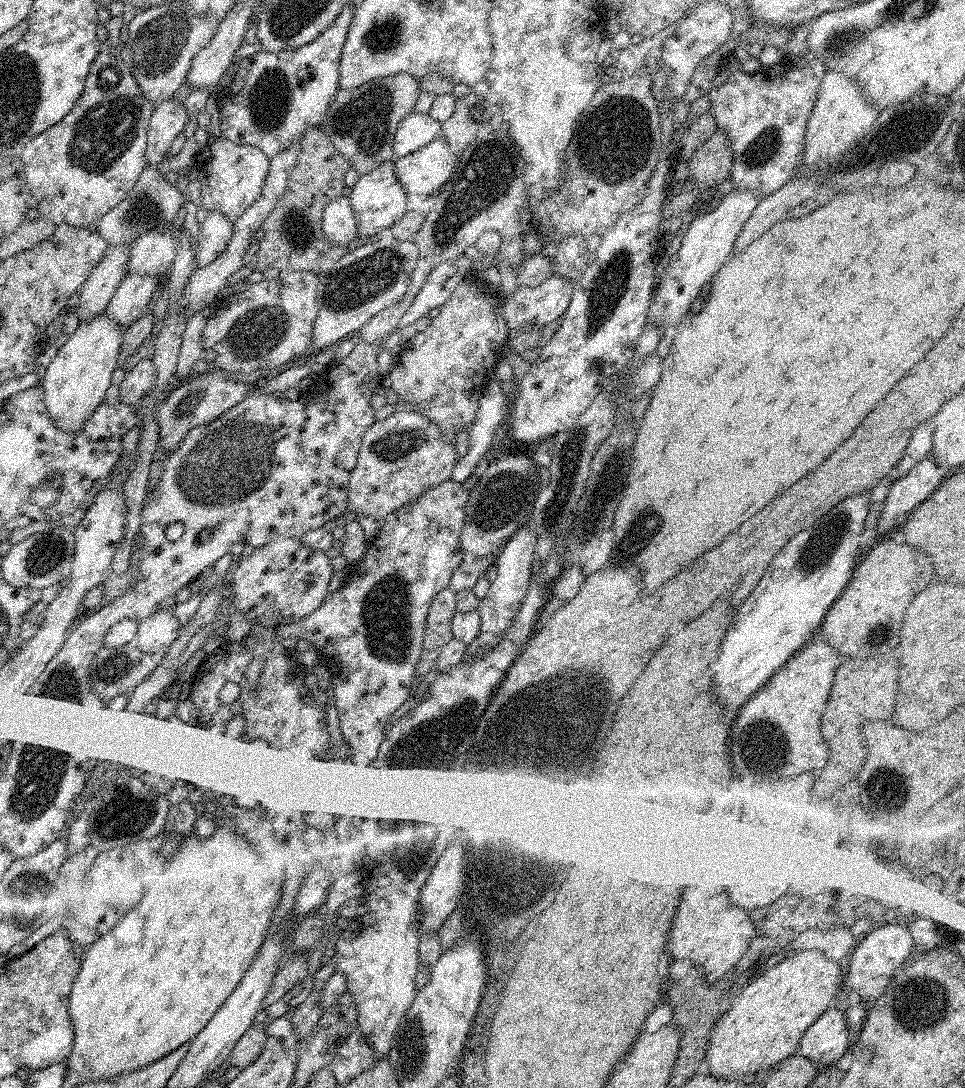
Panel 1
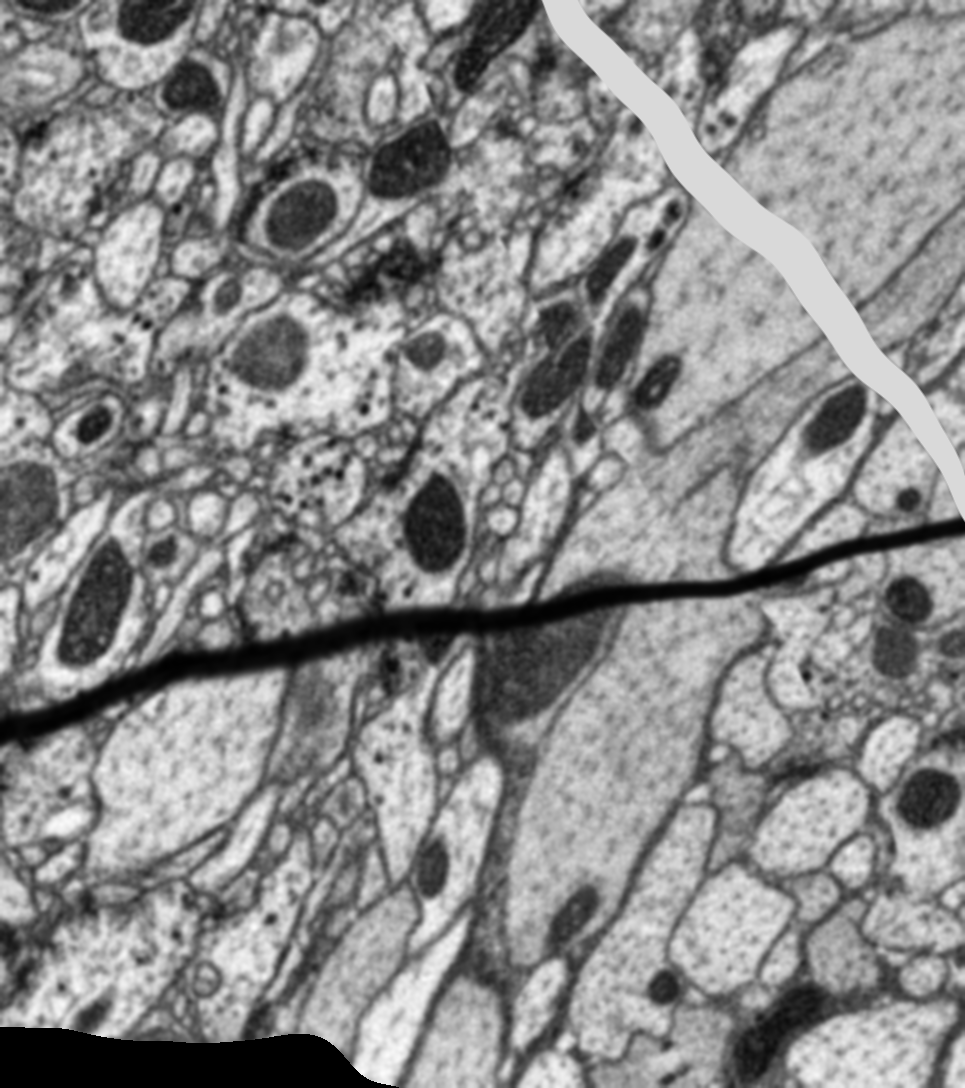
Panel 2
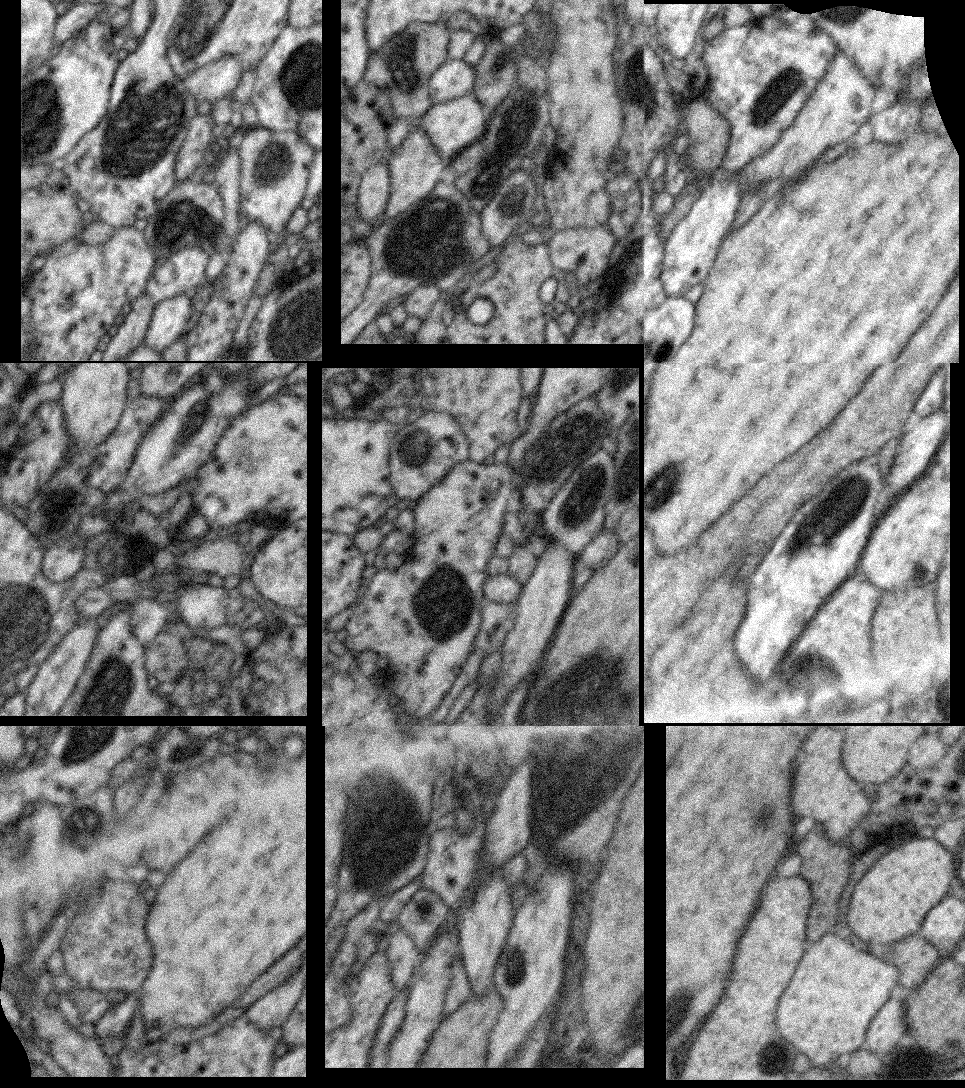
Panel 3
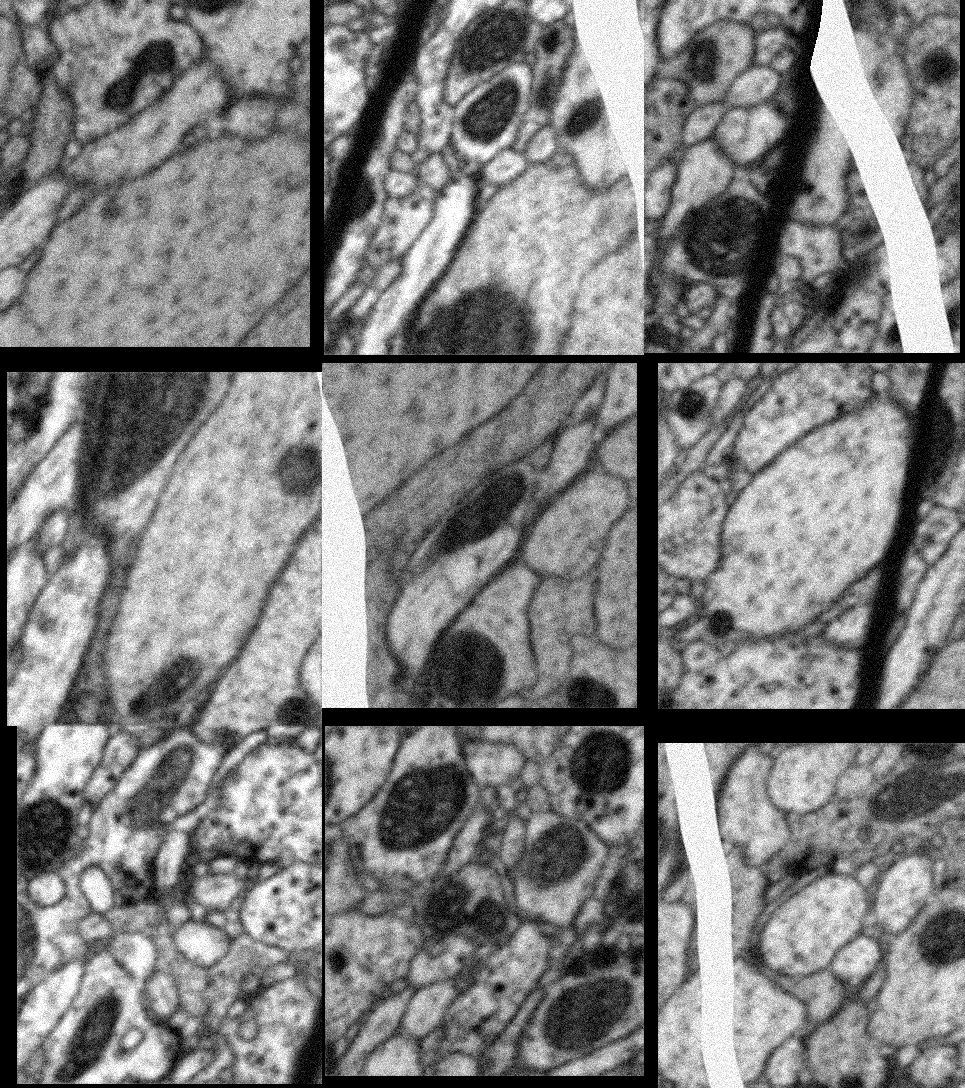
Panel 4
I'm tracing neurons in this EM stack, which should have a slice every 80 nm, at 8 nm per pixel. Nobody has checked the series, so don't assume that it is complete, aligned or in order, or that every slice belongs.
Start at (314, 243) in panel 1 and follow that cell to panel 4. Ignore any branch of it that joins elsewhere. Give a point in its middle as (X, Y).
(653, 132)

